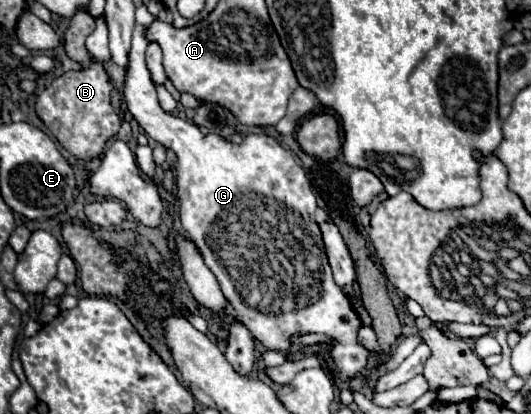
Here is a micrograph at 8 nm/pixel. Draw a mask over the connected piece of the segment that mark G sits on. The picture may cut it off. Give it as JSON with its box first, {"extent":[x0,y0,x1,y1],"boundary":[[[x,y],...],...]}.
{"extent":[122,47,368,377],"boundary":[[[136,47],[134,53],[130,51],[122,95],[126,109],[144,129],[144,133],[176,153],[176,185],[182,225],[188,231],[190,241],[200,251],[208,269],[216,275],[224,297],[236,309],[238,317],[250,329],[250,333],[264,347],[276,351],[284,351],[288,347],[288,337],[292,333],[328,333],[336,337],[338,353],[334,357],[334,363],[340,371],[340,377],[354,377],[362,373],[360,367],[366,367],[368,359],[368,351],[356,343],[356,333],[362,323],[350,307],[346,295],[342,295],[342,291],[338,291],[338,285],[332,281],[322,235],[314,221],[316,197],[312,193],[313,186],[296,161],[294,153],[284,149],[276,137],[266,133],[250,133],[240,145],[220,139],[216,133],[202,135],[194,123],[162,111],[140,47]]]}

